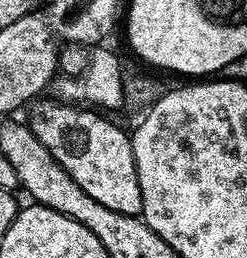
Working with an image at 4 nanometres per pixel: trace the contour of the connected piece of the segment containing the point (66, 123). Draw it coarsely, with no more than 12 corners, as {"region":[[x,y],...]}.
{"region":[[36,99],[29,127],[89,198],[139,216],[130,135]]}

